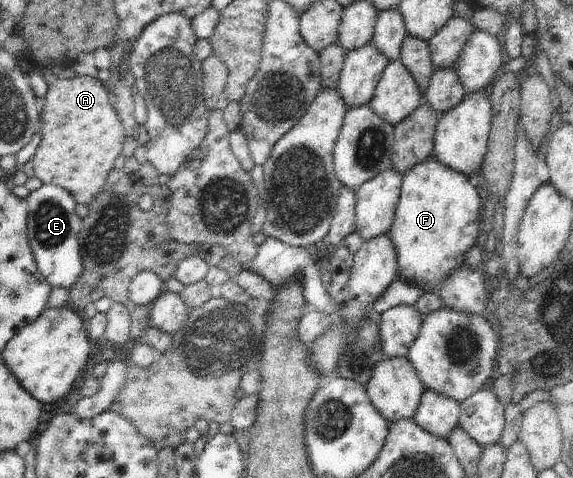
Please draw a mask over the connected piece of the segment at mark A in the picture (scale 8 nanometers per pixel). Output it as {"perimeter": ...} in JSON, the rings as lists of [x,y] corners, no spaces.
{"perimeter":[[[43,68],[42,71],[48,87],[42,97],[41,141],[31,160],[35,176],[43,184],[63,187],[71,193],[77,204],[82,203],[82,205],[89,206],[96,195],[102,191],[110,170],[114,168],[114,161],[121,155],[126,131],[114,106],[110,103],[109,92],[105,88],[107,84],[90,76],[77,75],[75,78],[58,78],[50,69]]]}

